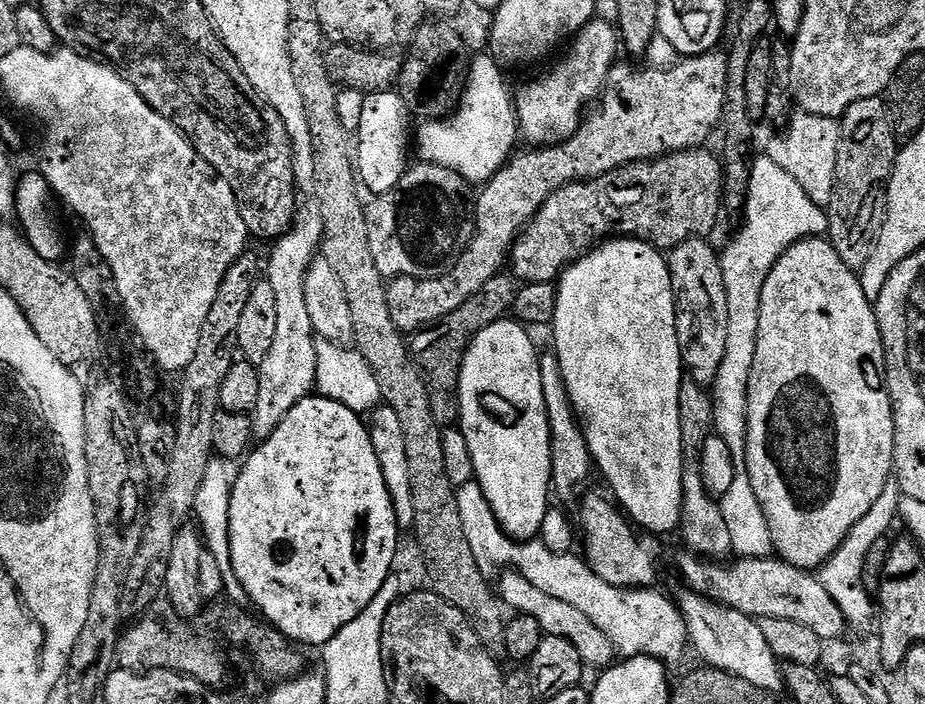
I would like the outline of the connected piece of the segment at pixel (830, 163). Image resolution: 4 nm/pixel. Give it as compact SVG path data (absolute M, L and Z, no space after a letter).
M795 111L788 121L786 134L776 135L764 148L764 154L784 170L806 191L814 202L826 208L833 198L836 185L840 123L835 117Z

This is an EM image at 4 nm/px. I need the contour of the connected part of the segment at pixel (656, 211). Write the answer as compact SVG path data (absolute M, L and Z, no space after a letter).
M703 147L692 148L688 152L675 152L669 156L660 156L657 160L645 160L643 164L627 164L624 168L614 170L610 174L602 174L593 180L577 180L573 183L559 188L550 194L550 198L546 198L546 202L542 202L542 206L538 210L538 214L534 214L534 218L528 223L527 228L521 232L516 240L516 244L512 247L510 257L510 272L515 276L517 281L533 284L534 282L550 282L556 284L560 277L564 275L564 269L570 264L578 263L583 256L588 255L593 248L597 247L598 242L607 241L609 238L631 238L641 240L647 244L651 244L654 248L661 250L671 250L676 248L682 242L693 238L704 238L716 228L716 223L722 217L722 205L724 203L724 166L719 155L716 156L712 152L704 152Z

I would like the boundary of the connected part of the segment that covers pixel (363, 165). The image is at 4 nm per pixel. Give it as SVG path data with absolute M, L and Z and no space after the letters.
M399 91L369 92L365 95L362 122L358 139L354 144L354 155L358 179L367 191L368 188L372 191L373 197L397 191L400 188L400 180L410 167L408 123L410 123L408 108L402 102Z

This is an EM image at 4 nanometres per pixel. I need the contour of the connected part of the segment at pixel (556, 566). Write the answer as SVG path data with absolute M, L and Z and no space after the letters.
M478 483L457 488L456 497L470 550L474 550L474 558L478 558L478 566L484 573L492 574L495 568L521 572L526 582L534 582L538 590L562 602L570 602L570 606L582 610L582 614L586 614L586 618L610 638L613 649L621 657L652 656L668 666L672 666L675 660L685 659L684 647L687 649L690 644L686 622L679 607L673 601L671 604L662 593L652 588L615 588L602 582L588 561L579 555L552 552L539 538L523 542L512 539L502 530Z

